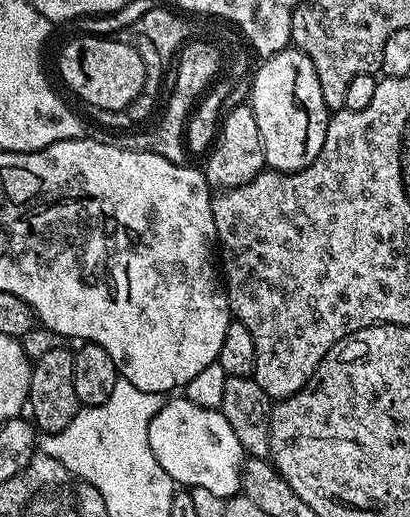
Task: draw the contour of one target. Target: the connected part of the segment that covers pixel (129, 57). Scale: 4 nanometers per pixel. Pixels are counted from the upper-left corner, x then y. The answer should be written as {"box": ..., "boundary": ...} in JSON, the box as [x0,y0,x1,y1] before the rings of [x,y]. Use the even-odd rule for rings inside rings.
{"box":[58,37,144,111],"boundary":[[[117,37],[110,38],[74,38],[62,50],[62,55],[58,58],[58,70],[62,73],[62,78],[66,81],[66,86],[82,102],[87,102],[90,106],[95,106],[98,110],[122,110],[129,111],[132,100],[140,96],[144,88],[144,60],[128,44],[119,42]]]}

